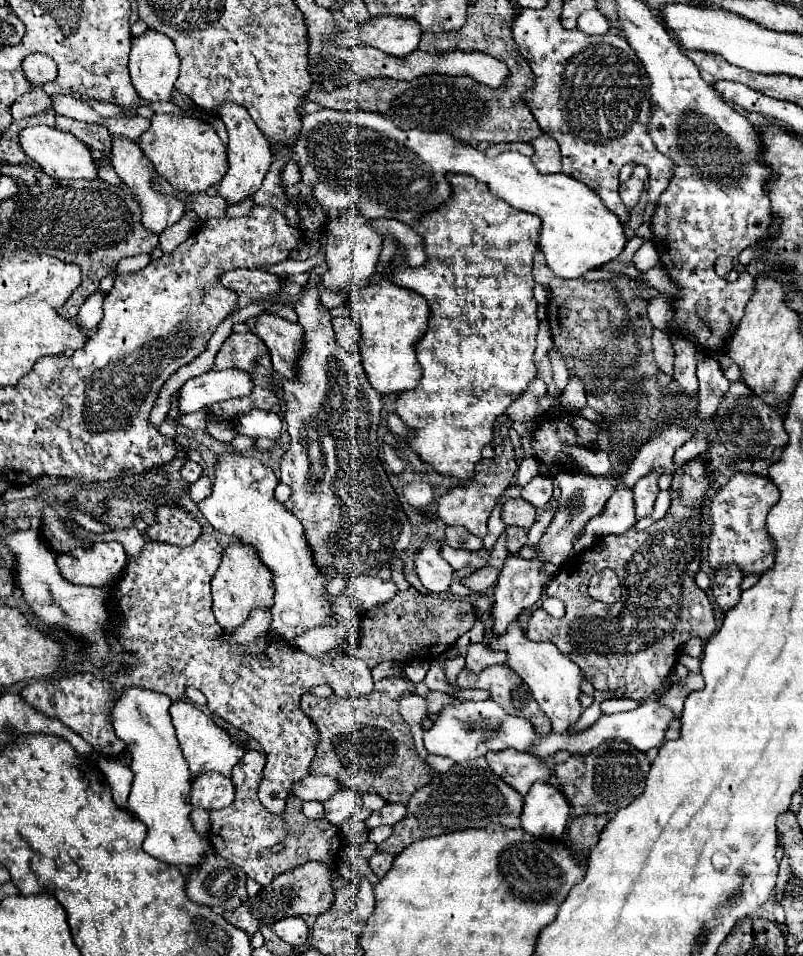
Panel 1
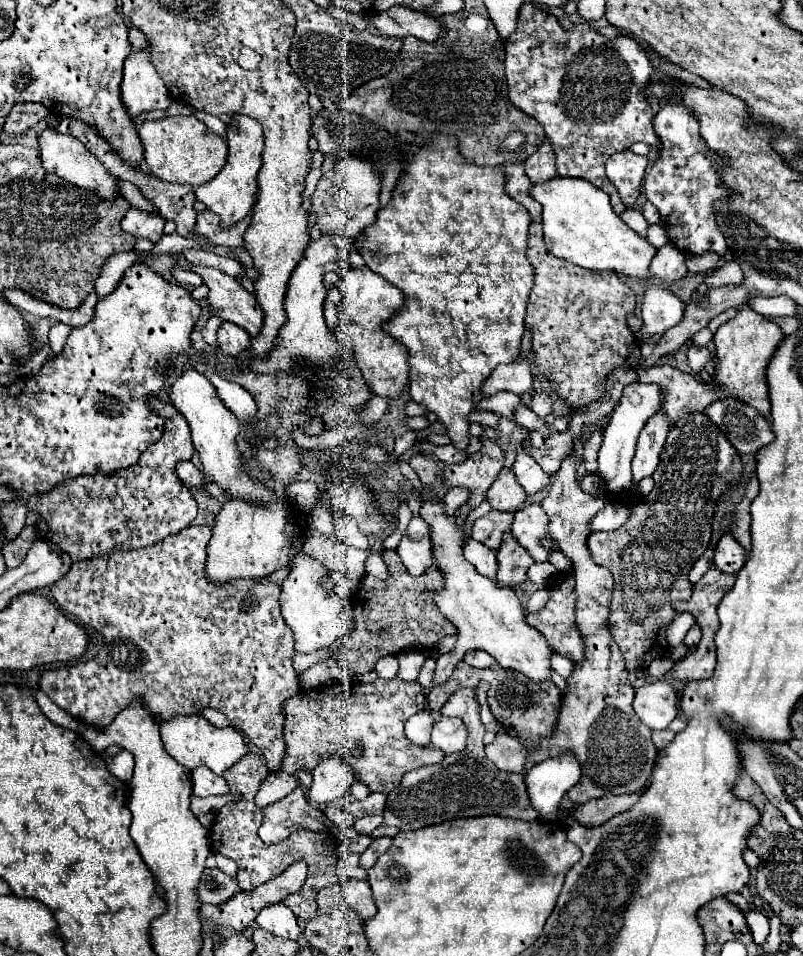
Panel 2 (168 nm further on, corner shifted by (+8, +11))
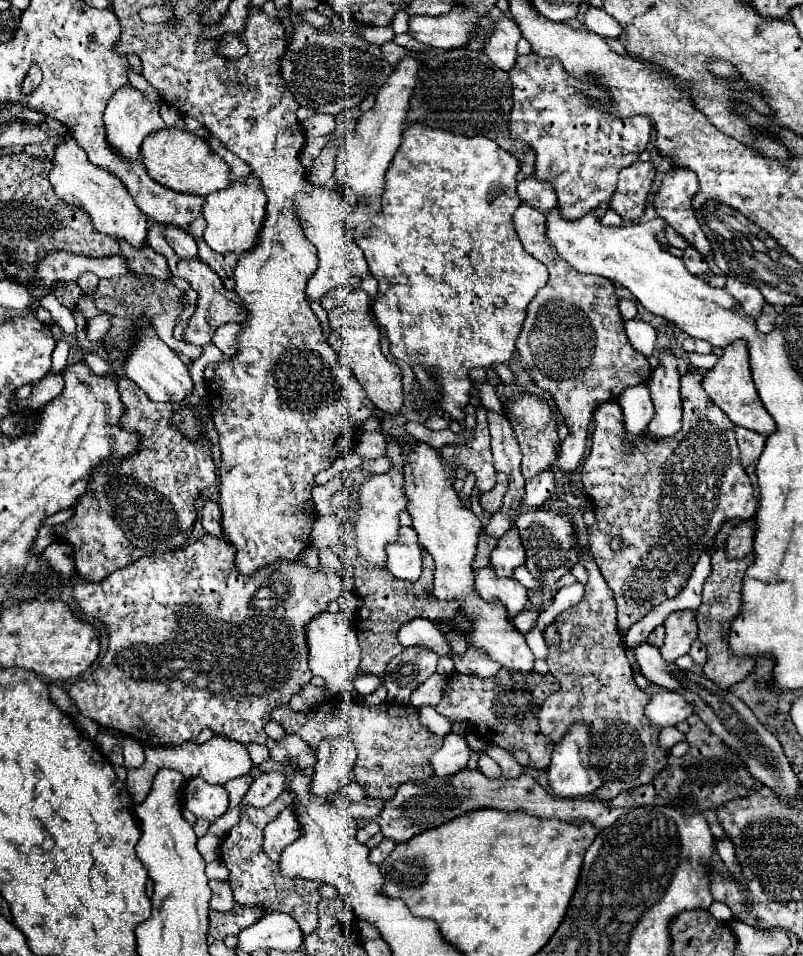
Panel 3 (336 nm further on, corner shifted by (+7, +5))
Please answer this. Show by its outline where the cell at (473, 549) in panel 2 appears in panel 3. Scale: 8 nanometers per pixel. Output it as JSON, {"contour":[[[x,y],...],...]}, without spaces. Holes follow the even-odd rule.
{"contour":[[[490,565],[476,571],[476,587],[484,599],[500,599],[506,605],[510,619],[528,605],[528,589],[516,579],[498,577]]]}

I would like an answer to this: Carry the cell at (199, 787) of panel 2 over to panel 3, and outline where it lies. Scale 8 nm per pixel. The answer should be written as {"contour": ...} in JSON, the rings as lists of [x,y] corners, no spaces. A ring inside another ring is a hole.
{"contour":[[[202,777],[188,779],[184,785],[184,809],[212,823],[228,809],[228,791],[222,785],[210,785]]]}

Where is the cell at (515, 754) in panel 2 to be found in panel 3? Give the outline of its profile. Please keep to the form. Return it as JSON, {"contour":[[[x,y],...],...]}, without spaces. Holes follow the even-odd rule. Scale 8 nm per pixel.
{"contour":[[[482,755],[482,757],[480,757],[480,761],[478,761],[478,769],[480,769],[486,777],[500,777],[500,775],[502,775],[500,765],[498,765],[494,759],[490,759],[488,755]]]}

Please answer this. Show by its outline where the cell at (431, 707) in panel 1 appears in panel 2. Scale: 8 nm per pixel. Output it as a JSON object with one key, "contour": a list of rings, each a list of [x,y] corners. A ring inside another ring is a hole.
{"contour":[[[425,499],[419,515],[423,521],[429,525],[431,531],[431,545],[433,545],[433,555],[439,563],[439,569],[445,575],[445,585],[441,591],[433,593],[433,599],[439,607],[439,611],[455,625],[457,629],[457,645],[451,653],[441,655],[437,659],[437,669],[435,669],[435,685],[443,685],[455,665],[463,659],[463,655],[471,649],[481,649],[487,651],[495,661],[505,667],[505,669],[515,669],[521,671],[523,675],[531,677],[533,681],[547,681],[551,673],[551,651],[541,633],[537,633],[533,627],[525,623],[525,609],[521,601],[517,599],[515,591],[501,585],[497,585],[491,579],[481,577],[473,565],[463,557],[463,545],[467,541],[467,533],[463,527],[457,525],[459,509],[455,515],[445,513],[445,505],[437,499]]]}

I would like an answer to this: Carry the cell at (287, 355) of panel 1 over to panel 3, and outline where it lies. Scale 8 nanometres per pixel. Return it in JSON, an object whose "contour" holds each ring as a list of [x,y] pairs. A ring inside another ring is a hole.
{"contour":[[[150,225],[148,227],[148,245],[152,245],[158,253],[162,253],[166,259],[168,259],[168,267],[170,267],[170,273],[176,275],[176,277],[182,277],[186,279],[194,291],[198,291],[198,307],[196,307],[196,313],[190,317],[188,321],[188,329],[184,333],[184,339],[192,345],[200,345],[204,347],[206,343],[210,343],[216,327],[224,325],[224,323],[244,323],[248,319],[248,311],[246,307],[240,303],[240,297],[236,291],[228,291],[224,289],[224,283],[222,279],[204,263],[204,261],[198,261],[198,259],[192,259],[192,261],[184,261],[180,259],[178,255],[174,255],[172,247],[166,243],[166,237],[164,237],[164,229],[160,225]]]}

